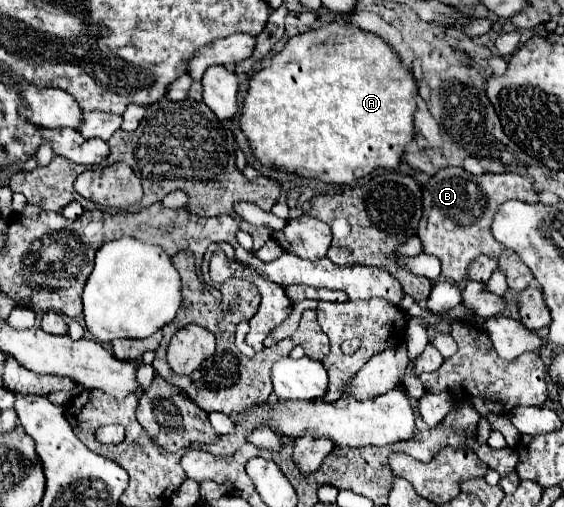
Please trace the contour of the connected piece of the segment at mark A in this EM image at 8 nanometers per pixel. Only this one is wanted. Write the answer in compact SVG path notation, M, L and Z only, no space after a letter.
M331 21L331 23L325 23L323 27L319 27L319 31L311 29L311 31L305 31L301 35L291 37L289 43L283 47L283 51L277 53L271 59L271 65L265 67L265 69L261 69L259 73L255 73L251 77L249 93L245 97L243 115L241 115L241 129L247 135L255 157L265 167L273 165L277 169L283 169L283 171L289 171L289 173L297 173L297 175L303 175L303 177L315 177L315 179L325 181L325 183L349 185L349 183L353 183L353 181L357 181L357 179L361 179L365 175L369 175L371 171L375 171L379 167L383 167L383 169L397 169L401 165L401 157L405 153L405 147L415 139L415 125L413 125L413 117L415 117L415 111L417 111L417 99L415 99L415 95L417 95L417 81L413 77L411 67L377 33L363 31L361 27L351 25L351 23Z

